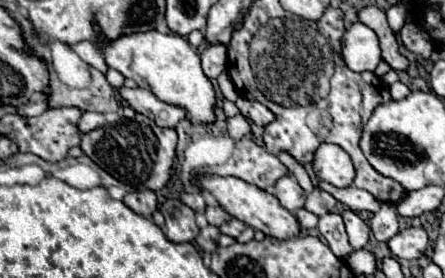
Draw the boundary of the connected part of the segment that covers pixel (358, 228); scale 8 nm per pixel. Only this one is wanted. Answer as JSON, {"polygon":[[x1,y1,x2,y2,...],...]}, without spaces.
{"polygon":[[345,211,343,213,343,221,345,221,345,227,347,227,347,235,349,235,349,243,353,249,357,247,365,247,367,241,369,241,369,225,355,213,355,211]]}

